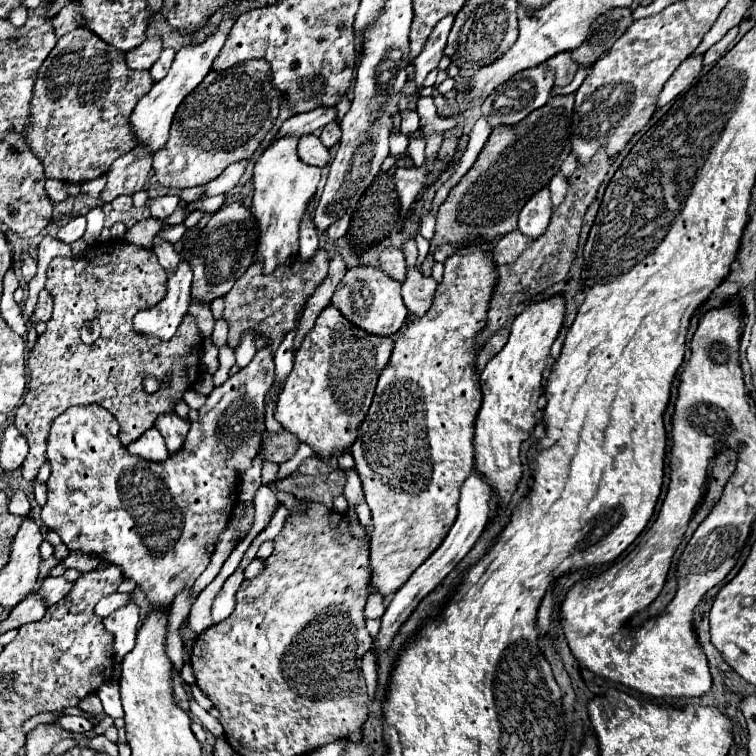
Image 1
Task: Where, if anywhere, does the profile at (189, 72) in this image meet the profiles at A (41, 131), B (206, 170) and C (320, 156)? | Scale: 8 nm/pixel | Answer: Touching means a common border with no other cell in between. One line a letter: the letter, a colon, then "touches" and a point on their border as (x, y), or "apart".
A: touches (131, 113)
B: touches (177, 109)
C: apart

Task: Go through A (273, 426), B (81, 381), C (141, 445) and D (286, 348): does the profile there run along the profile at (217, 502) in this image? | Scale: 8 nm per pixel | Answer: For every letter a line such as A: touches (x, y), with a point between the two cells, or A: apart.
A: touches (264, 419)
B: touches (85, 404)
C: touches (146, 458)
D: touches (273, 378)

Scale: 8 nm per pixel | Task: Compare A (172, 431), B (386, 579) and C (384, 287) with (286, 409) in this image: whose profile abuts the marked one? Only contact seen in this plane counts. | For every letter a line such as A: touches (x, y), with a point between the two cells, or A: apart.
A: apart
B: touches (374, 391)
C: touches (359, 327)

